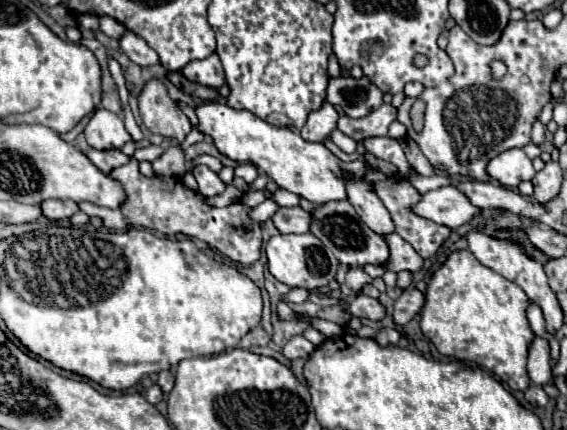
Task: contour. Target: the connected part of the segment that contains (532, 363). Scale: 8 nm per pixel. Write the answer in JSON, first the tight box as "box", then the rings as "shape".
{"box":[527,338,551,384],"shape":[[[535,338],[529,348],[529,358],[527,358],[527,372],[531,382],[535,384],[547,384],[551,376],[551,366],[549,366],[549,344],[543,338]]]}

